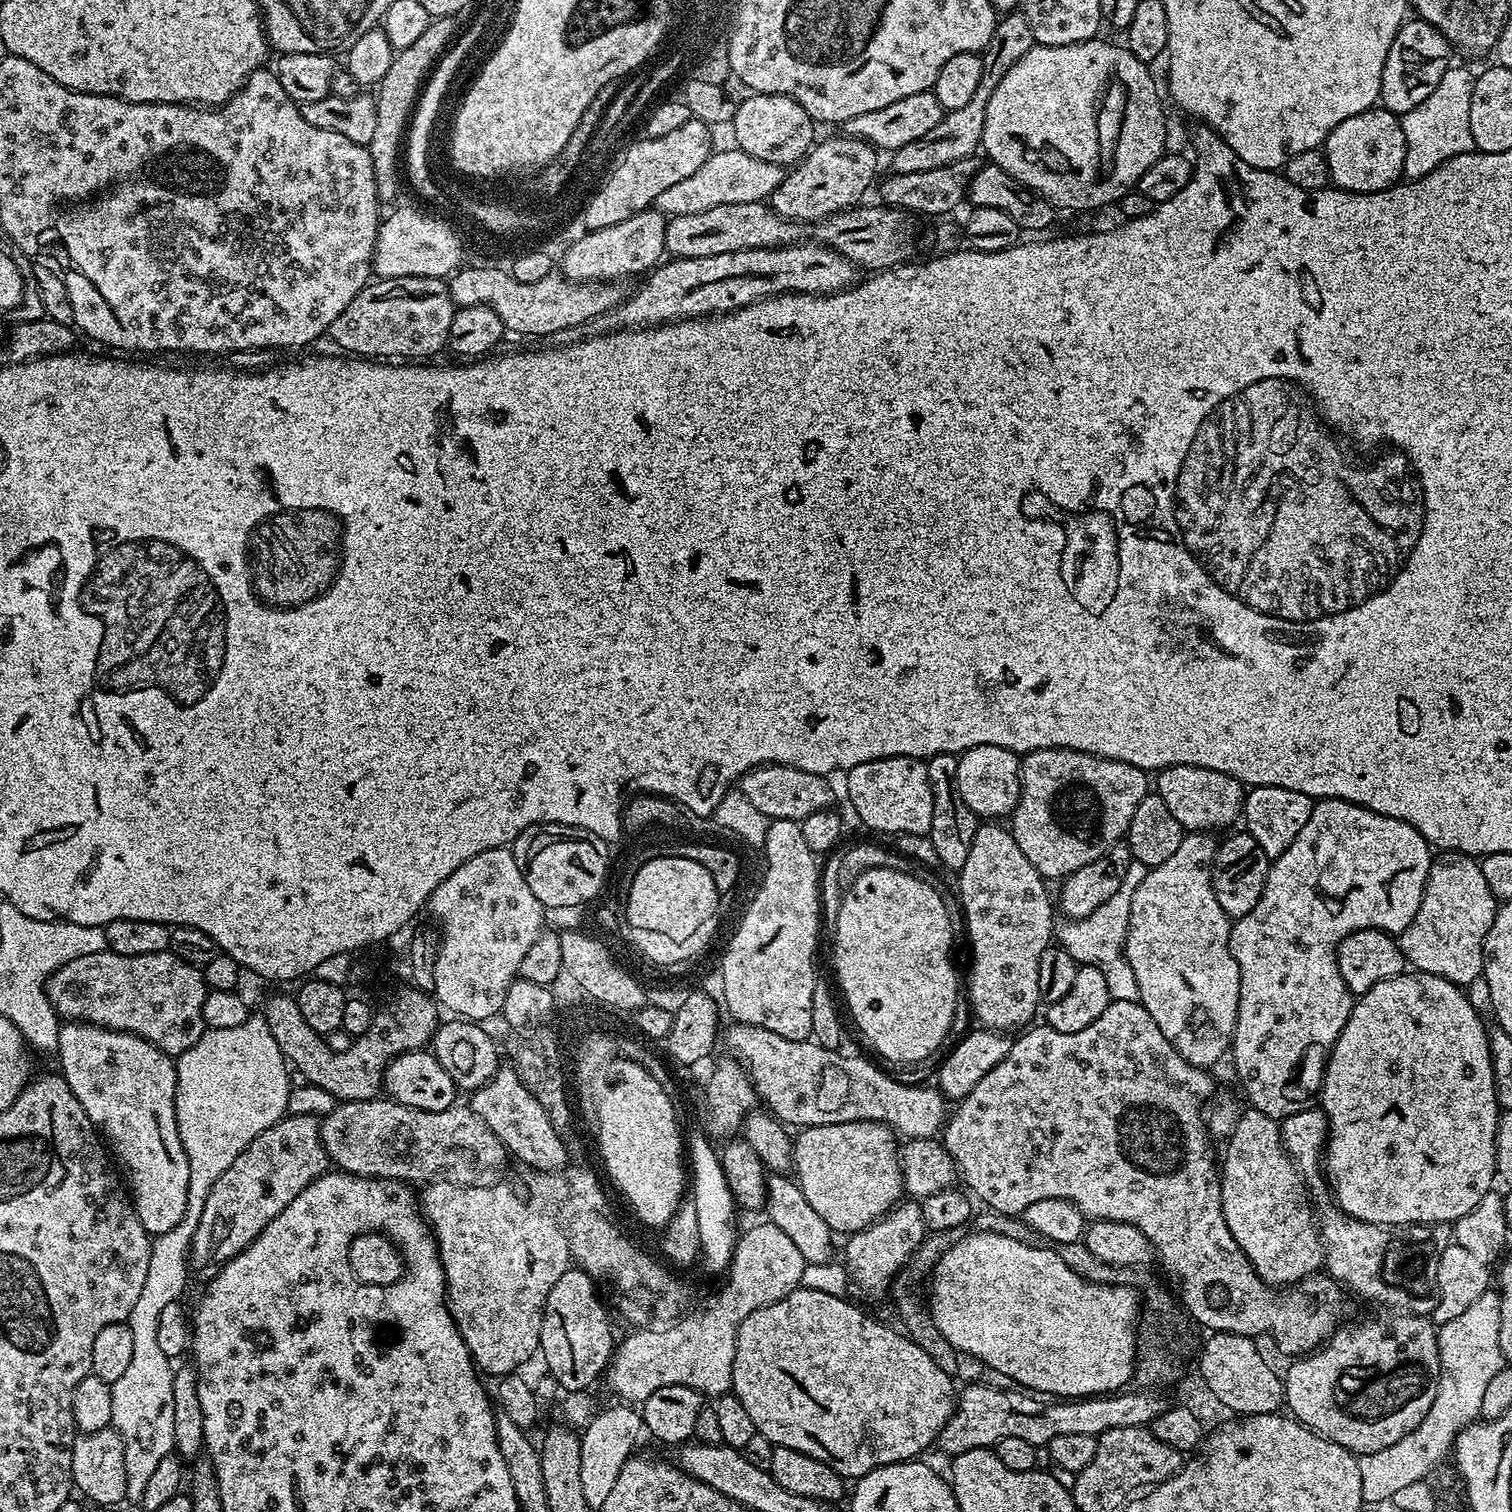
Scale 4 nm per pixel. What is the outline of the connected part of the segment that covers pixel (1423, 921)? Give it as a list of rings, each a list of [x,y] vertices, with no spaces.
[[[1441,851],[1430,866],[1418,914],[1414,914],[1410,926],[1398,936],[1405,961],[1415,971],[1438,974],[1461,986],[1469,986],[1475,980],[1477,983],[1484,975],[1484,943],[1486,934],[1490,934],[1490,926],[1494,926],[1497,907],[1498,902],[1494,894],[1490,894],[1490,886],[1486,886],[1486,878],[1482,875],[1480,860],[1465,852]]]

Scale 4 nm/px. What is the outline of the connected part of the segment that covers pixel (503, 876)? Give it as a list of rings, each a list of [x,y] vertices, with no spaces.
[[[511,847],[482,850],[482,854],[474,854],[474,858],[462,862],[462,866],[458,866],[458,870],[443,880],[438,890],[434,890],[426,908],[432,911],[438,925],[436,965],[430,981],[431,987],[436,987],[435,999],[445,1009],[448,1007],[452,1011],[449,1013],[465,1020],[488,1022],[491,1016],[499,1017],[504,1007],[506,990],[510,990],[520,975],[526,950],[530,950],[530,946],[546,928],[546,909],[538,902],[538,898],[534,898],[530,886],[526,886],[526,878],[522,878],[522,870],[518,870],[518,862]]]

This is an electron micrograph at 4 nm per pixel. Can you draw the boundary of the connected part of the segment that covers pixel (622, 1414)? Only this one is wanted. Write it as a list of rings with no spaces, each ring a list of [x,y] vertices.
[[[616,1402],[613,1408],[601,1407],[592,1420],[582,1428],[579,1433],[582,1490],[586,1493],[586,1502],[594,1510],[598,1510],[602,1502],[606,1502],[606,1494],[610,1494],[614,1482],[618,1482],[618,1474],[622,1474],[622,1466],[628,1457],[637,1451],[636,1443],[640,1440],[640,1432],[642,1436],[644,1431],[643,1415],[635,1407],[624,1402]]]

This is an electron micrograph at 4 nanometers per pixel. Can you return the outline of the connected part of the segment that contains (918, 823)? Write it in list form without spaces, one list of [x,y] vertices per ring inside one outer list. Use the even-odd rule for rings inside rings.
[[[891,756],[862,762],[847,769],[848,800],[856,816],[876,832],[901,832],[904,836],[927,837],[932,831],[934,794],[924,760],[913,756]]]

